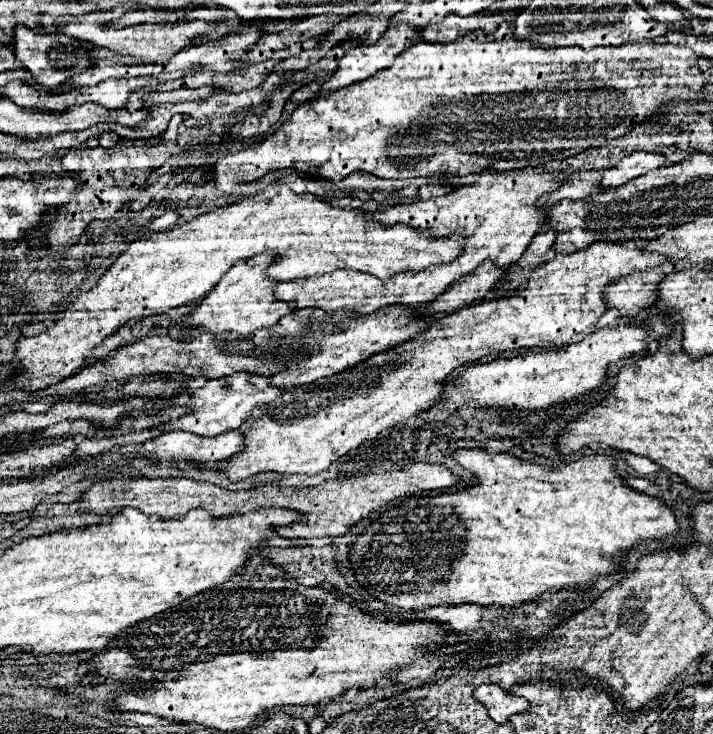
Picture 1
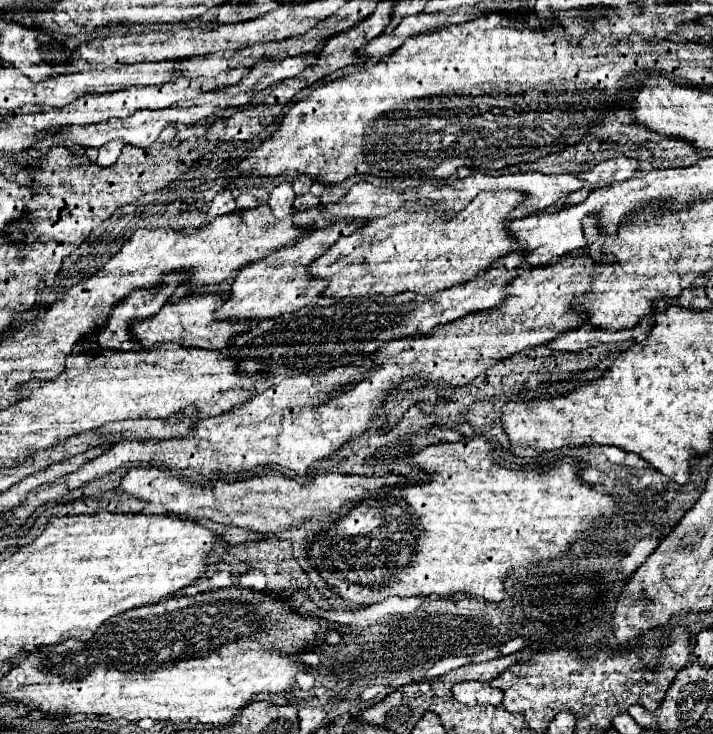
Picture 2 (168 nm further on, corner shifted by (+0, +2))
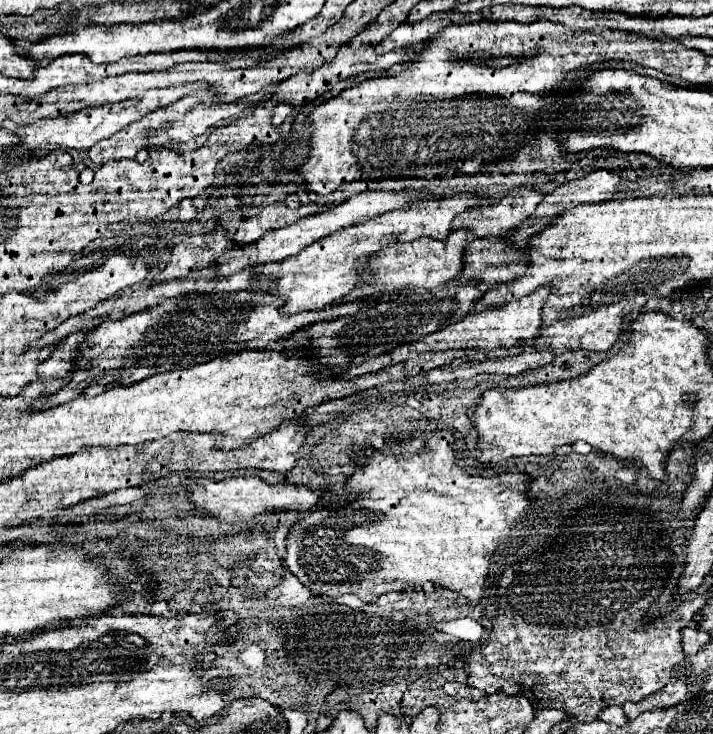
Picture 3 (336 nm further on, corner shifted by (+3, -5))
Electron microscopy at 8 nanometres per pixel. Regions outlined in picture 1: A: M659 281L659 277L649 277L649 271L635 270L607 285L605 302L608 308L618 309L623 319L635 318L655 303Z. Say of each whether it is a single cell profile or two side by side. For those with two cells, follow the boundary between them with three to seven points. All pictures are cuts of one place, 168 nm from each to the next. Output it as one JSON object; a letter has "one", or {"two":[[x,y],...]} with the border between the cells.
{"A":"one"}

